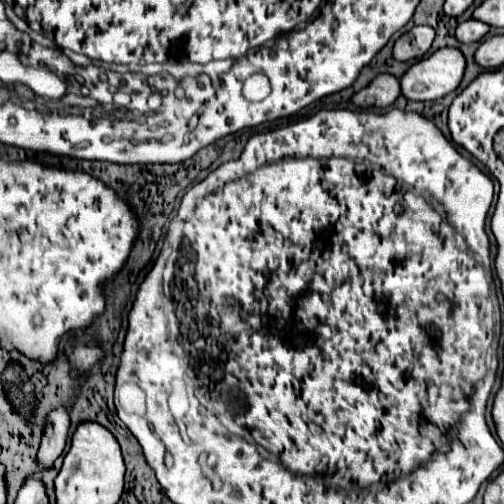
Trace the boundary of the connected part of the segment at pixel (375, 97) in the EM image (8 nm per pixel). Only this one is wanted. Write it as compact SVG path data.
M380 74L366 88L354 94L352 102L360 108L368 108L368 106L386 108L394 104L398 96L400 96L400 80L394 74Z

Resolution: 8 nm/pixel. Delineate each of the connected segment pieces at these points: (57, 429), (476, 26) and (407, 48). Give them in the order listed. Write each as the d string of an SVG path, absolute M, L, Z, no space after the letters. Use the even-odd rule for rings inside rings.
M60 406L56 410L52 410L46 416L46 424L44 424L44 434L42 434L42 444L38 450L38 462L48 468L54 464L54 460L62 454L64 444L66 444L66 436L68 436L68 426L70 426L70 418L68 418L70 410L66 406Z
M474 18L462 22L458 28L456 28L456 38L460 42L478 42L482 40L486 34L490 32L490 26L484 26L484 22L476 22Z
M414 26L410 32L400 36L394 44L394 58L398 60L412 60L422 58L436 38L436 30L432 26Z

